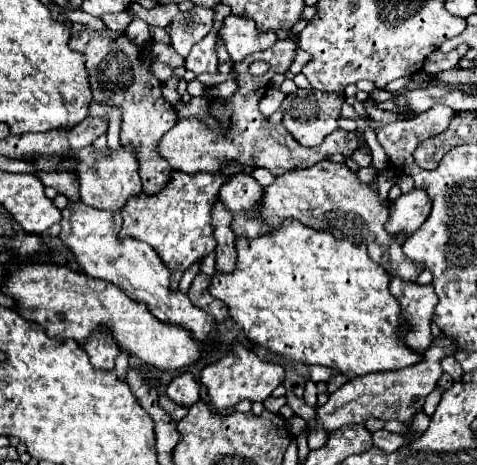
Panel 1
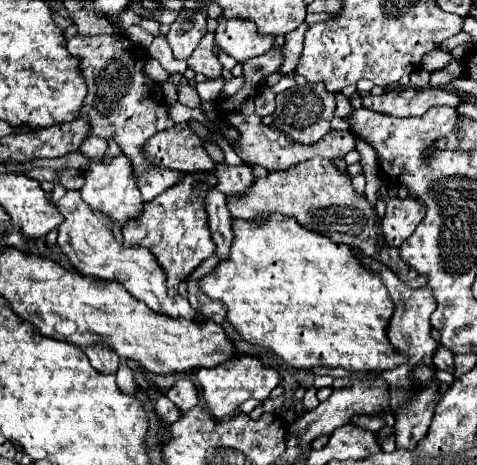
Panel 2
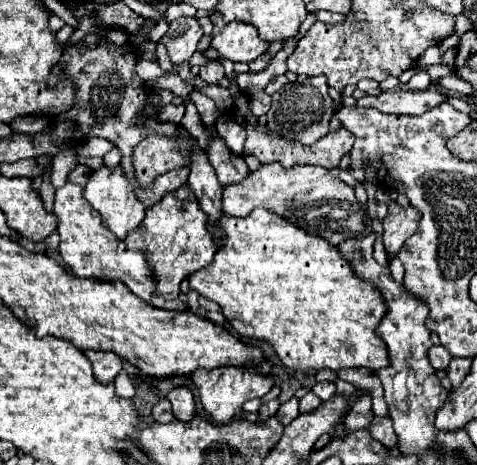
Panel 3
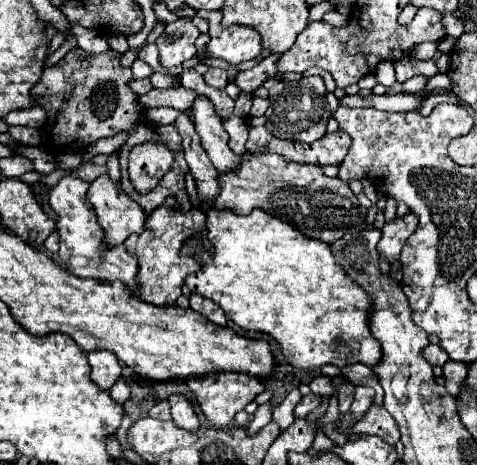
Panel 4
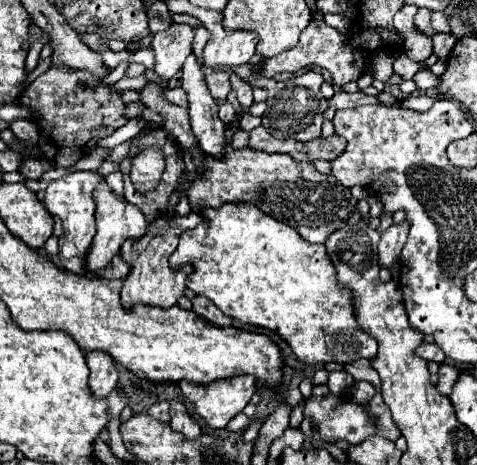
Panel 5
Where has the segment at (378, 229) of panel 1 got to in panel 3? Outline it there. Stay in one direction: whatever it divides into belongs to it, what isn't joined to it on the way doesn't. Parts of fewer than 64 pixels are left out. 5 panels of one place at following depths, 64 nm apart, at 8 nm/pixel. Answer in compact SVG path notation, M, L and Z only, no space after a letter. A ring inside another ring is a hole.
M278 162L264 164L260 170L248 174L244 182L226 186L222 206L228 216L248 216L254 208L266 208L310 234L324 236L330 244L340 244L350 236L368 236L372 232L366 206L356 200L354 188L334 178L330 170L322 166L296 164L292 168L282 168Z

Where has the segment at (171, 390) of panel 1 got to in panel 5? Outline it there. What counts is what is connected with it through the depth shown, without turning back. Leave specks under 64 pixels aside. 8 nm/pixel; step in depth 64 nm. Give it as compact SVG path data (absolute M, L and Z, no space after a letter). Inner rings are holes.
M178 398L170 402L170 414L172 414L172 422L170 422L170 426L172 426L176 432L184 434L188 440L198 438L198 436L202 434L200 424L188 414L184 402L180 402Z

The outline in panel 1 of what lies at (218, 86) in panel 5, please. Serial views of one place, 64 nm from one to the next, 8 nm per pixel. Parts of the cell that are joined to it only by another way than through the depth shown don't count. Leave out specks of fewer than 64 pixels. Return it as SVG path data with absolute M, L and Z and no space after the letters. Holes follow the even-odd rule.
M210 32L204 36L188 54L186 58L186 70L192 70L196 74L218 72L218 58L216 58L216 32Z

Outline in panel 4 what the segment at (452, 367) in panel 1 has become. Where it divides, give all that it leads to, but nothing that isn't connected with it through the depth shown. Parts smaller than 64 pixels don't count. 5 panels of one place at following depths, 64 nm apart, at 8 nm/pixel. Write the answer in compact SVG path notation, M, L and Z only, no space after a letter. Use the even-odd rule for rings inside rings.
M430 344L430 346L424 348L424 358L426 358L432 366L444 366L444 364L450 360L448 354L446 354L440 346L434 346L434 344Z

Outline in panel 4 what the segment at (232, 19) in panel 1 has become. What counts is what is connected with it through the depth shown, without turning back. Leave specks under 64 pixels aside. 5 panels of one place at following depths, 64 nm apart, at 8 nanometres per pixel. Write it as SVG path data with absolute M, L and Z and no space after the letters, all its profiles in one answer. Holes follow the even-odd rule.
M200 10L198 16L208 20L208 24L210 24L210 38L212 38L208 42L210 56L222 58L228 64L236 66L240 62L254 60L262 52L260 34L252 32L252 28L240 28L238 24L234 24L232 28L224 28L220 24L220 20L222 20L220 10L216 10L216 12Z

